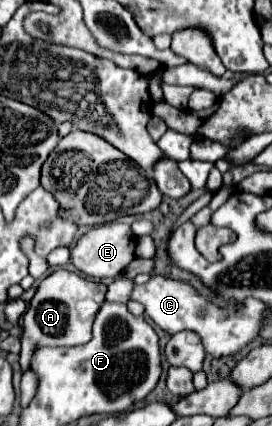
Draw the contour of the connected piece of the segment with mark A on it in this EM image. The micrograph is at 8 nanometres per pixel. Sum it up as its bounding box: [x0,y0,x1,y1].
[20,270,106,372]

